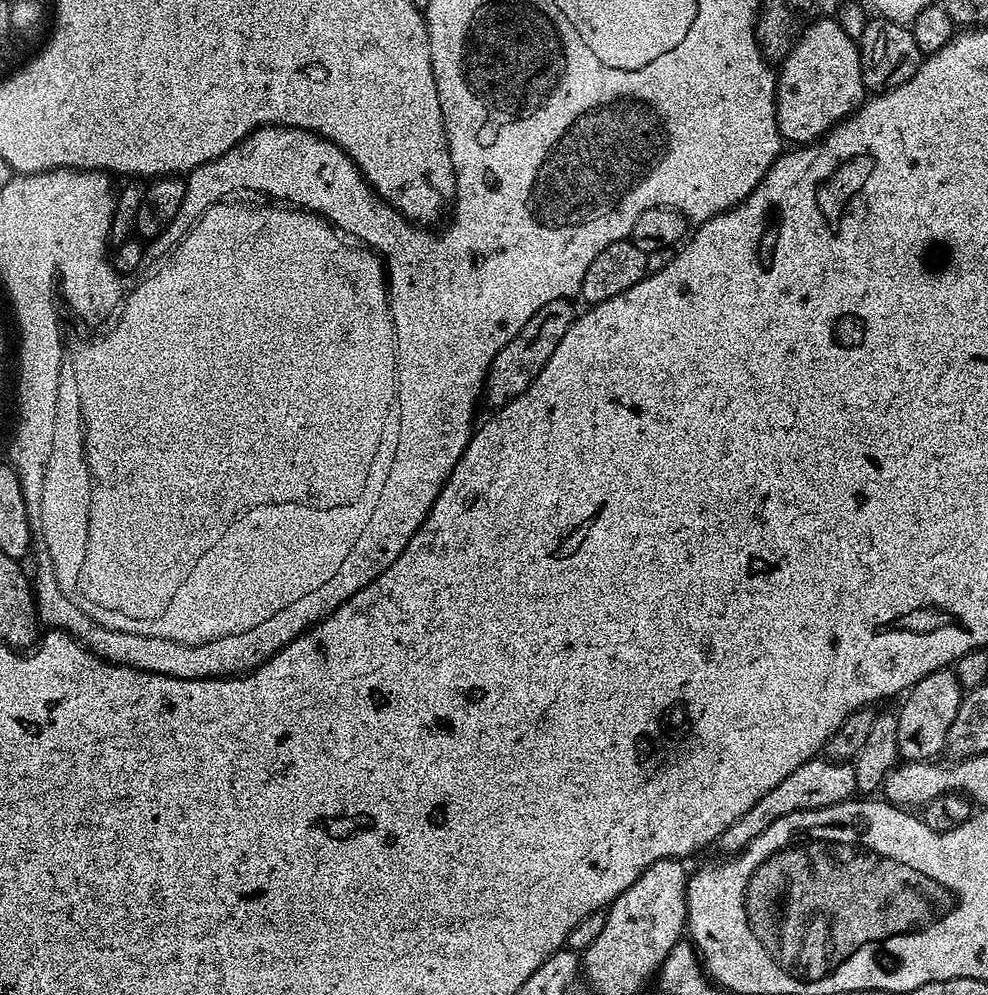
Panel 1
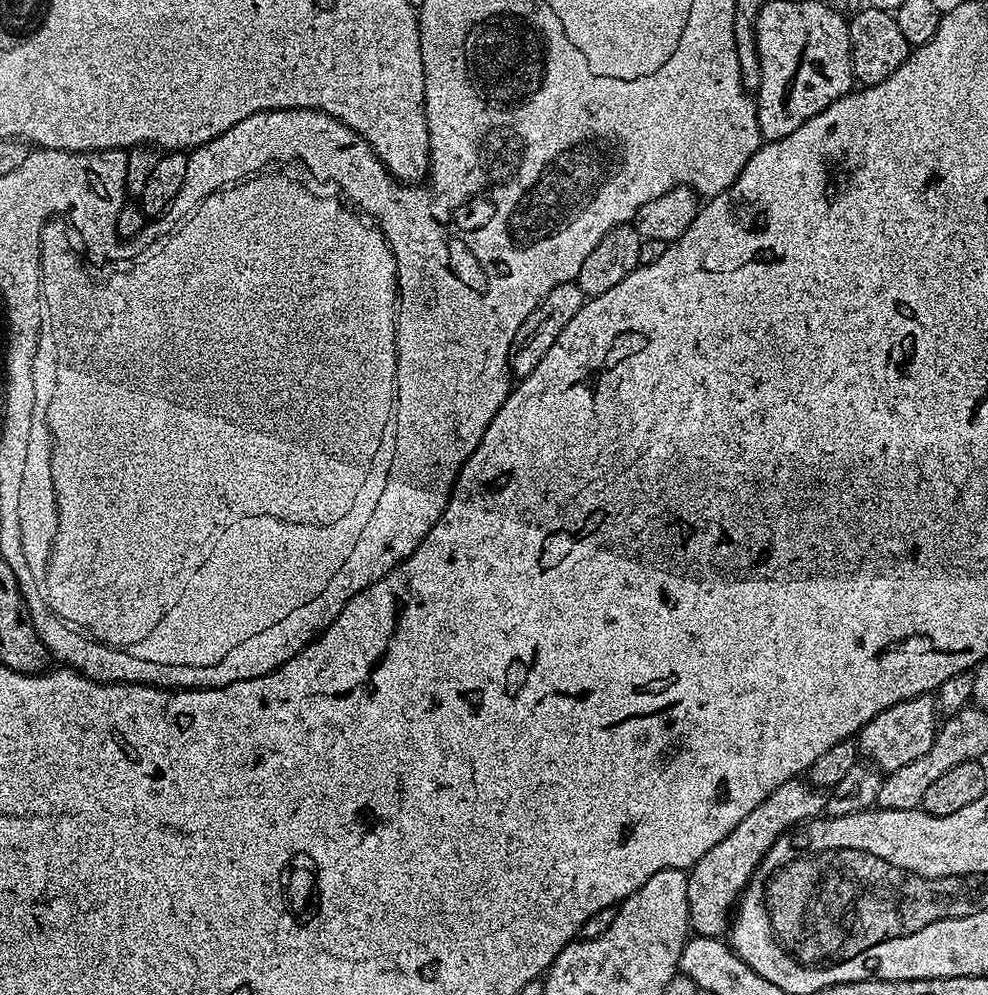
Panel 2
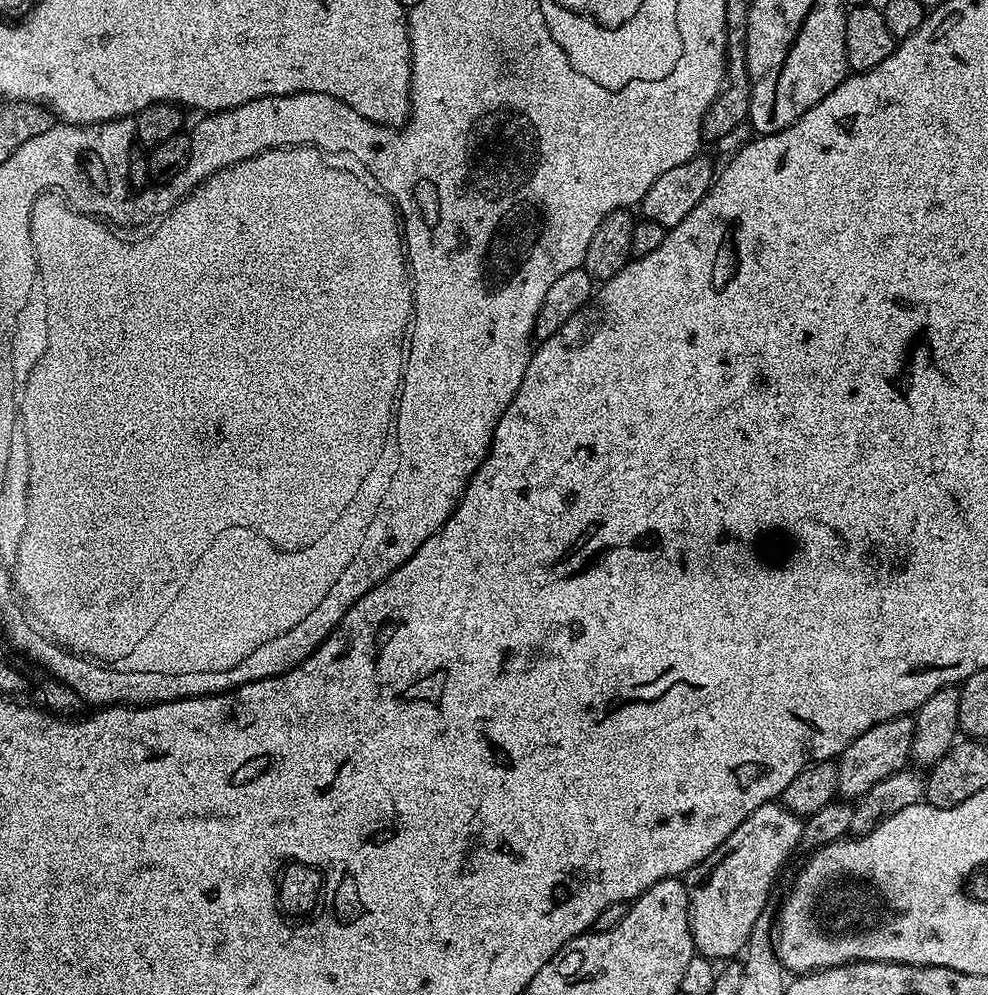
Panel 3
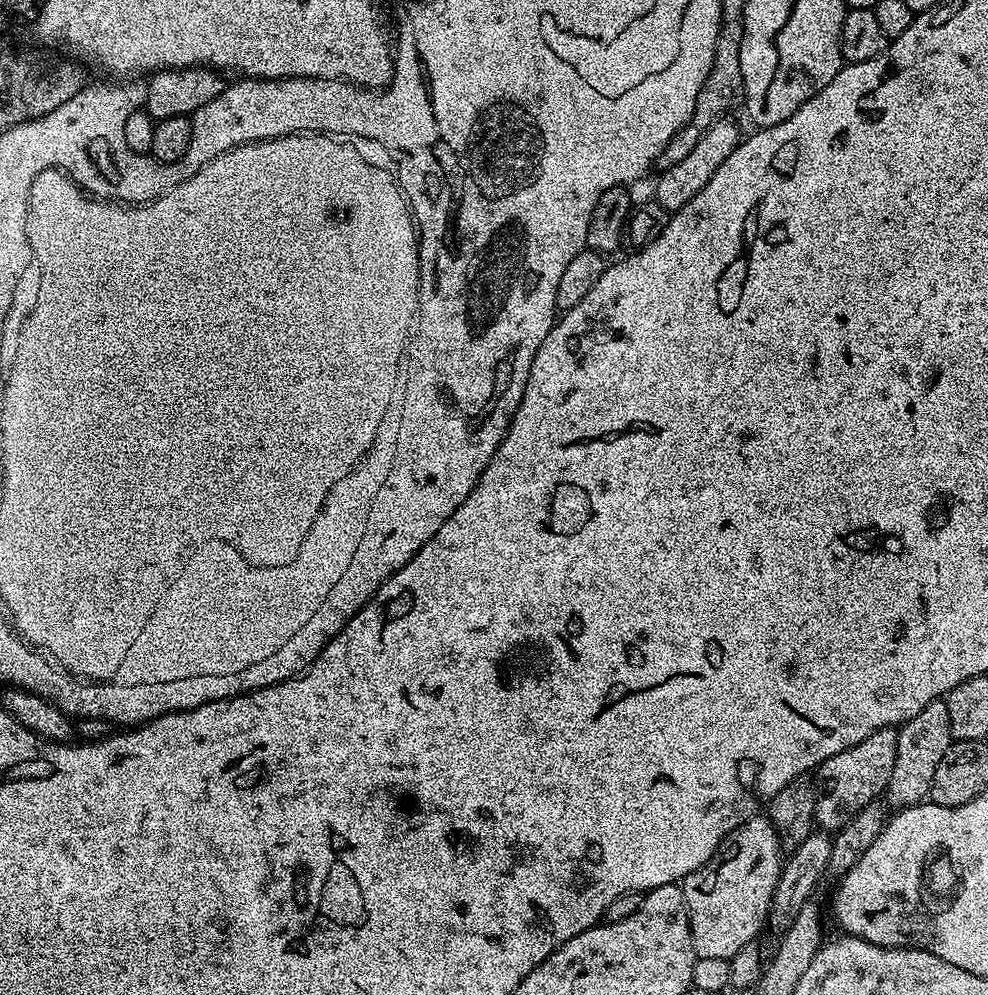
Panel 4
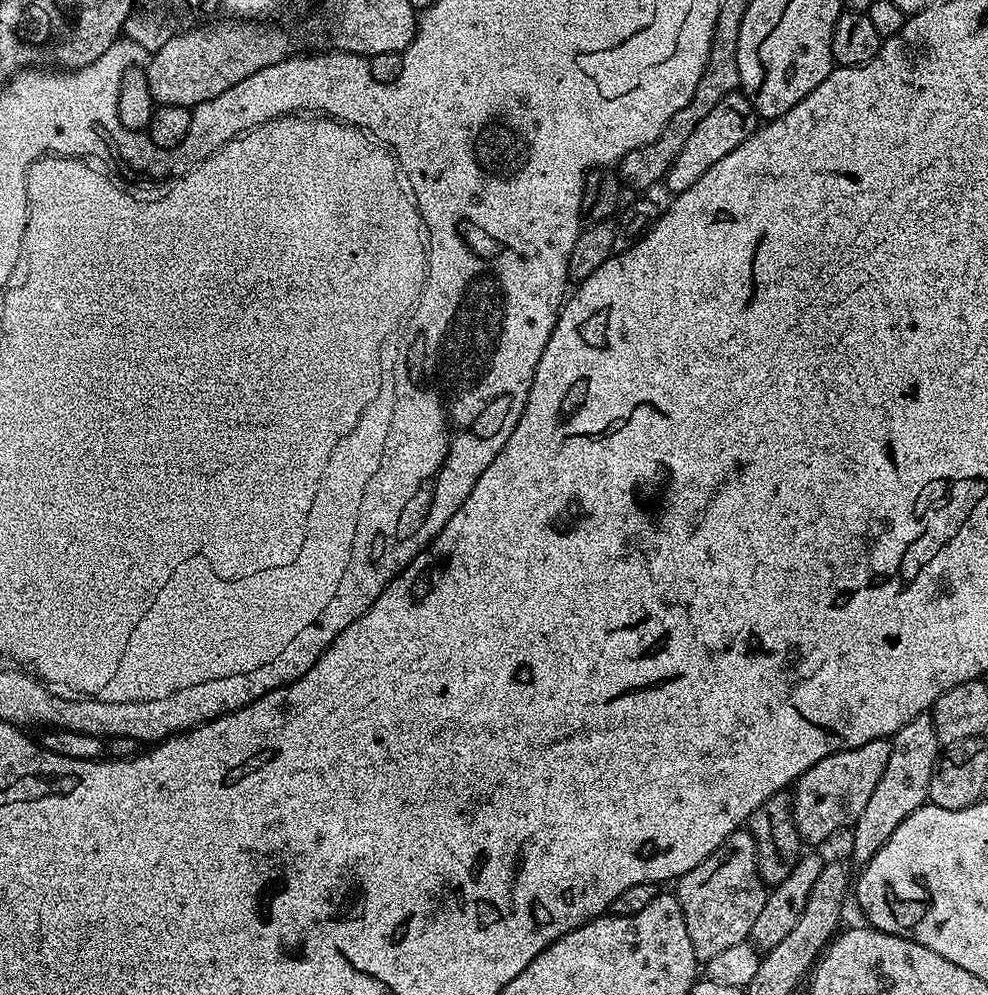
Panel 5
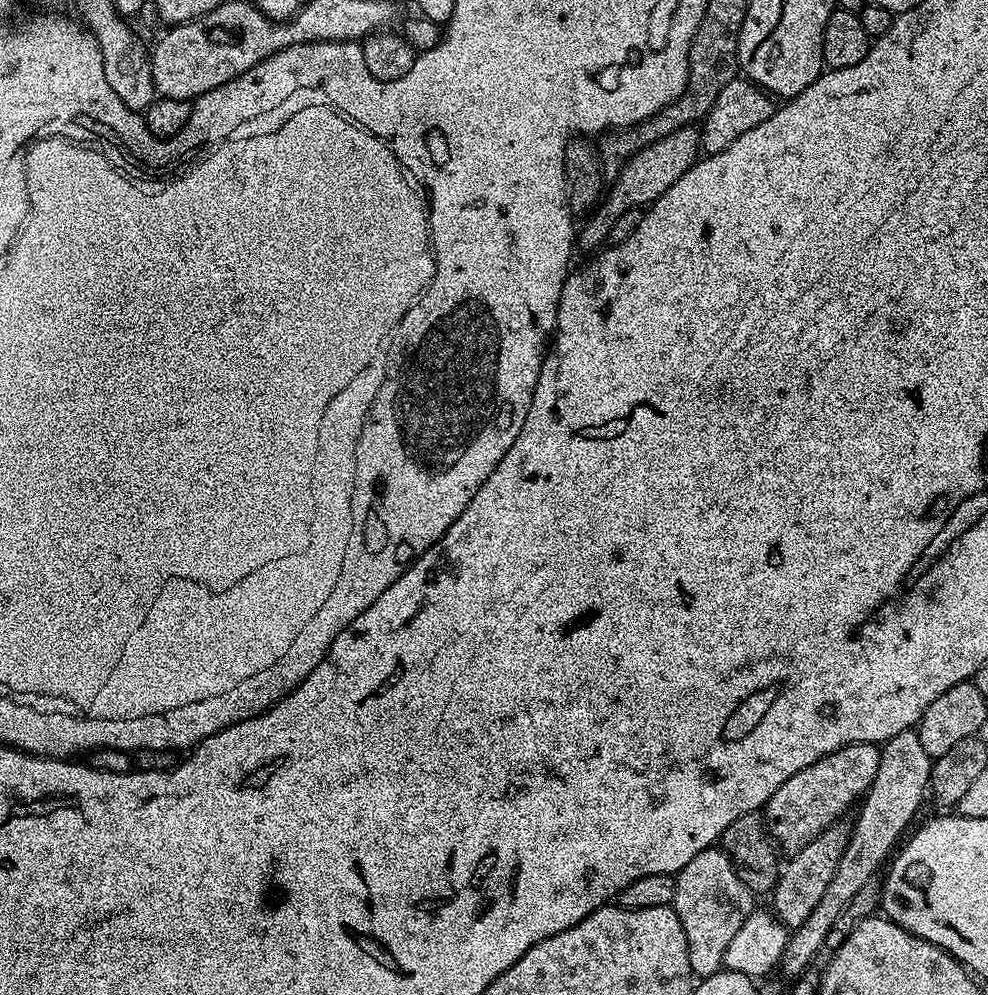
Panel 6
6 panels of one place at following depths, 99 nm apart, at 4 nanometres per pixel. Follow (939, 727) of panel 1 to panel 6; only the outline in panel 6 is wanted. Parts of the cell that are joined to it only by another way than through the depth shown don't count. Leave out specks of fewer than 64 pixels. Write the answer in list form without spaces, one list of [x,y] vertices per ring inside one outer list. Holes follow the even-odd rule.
[[[847,744],[845,748],[834,750],[834,754],[806,766],[806,770],[798,770],[794,778],[786,778],[762,809],[768,832],[779,851],[791,854],[802,850],[802,846],[814,842],[818,834],[837,823],[843,817],[840,815],[852,803],[855,805],[872,785],[874,774],[878,774],[879,761],[880,748],[877,745]]]

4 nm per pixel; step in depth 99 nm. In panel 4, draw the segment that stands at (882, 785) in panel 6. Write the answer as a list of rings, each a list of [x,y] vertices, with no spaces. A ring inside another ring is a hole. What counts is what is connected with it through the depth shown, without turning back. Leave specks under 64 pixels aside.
[[[947,699],[935,700],[930,702],[930,706],[926,706],[926,710],[918,710],[914,718],[899,725],[896,737],[898,746],[894,758],[894,770],[890,774],[890,782],[886,789],[886,800],[889,805],[893,804],[893,809],[899,810],[921,803],[931,793],[934,770],[938,770],[942,754],[946,754],[946,750],[954,742],[950,730]]]

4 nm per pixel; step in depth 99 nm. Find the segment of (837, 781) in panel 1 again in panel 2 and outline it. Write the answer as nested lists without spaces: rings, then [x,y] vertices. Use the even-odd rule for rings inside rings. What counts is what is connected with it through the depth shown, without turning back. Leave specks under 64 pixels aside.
[[[803,779],[788,780],[770,798],[765,798],[714,846],[688,872],[688,923],[697,936],[723,937],[730,928],[730,917],[748,879],[762,858],[783,832],[790,832],[805,820],[817,819],[825,811],[825,793]]]

